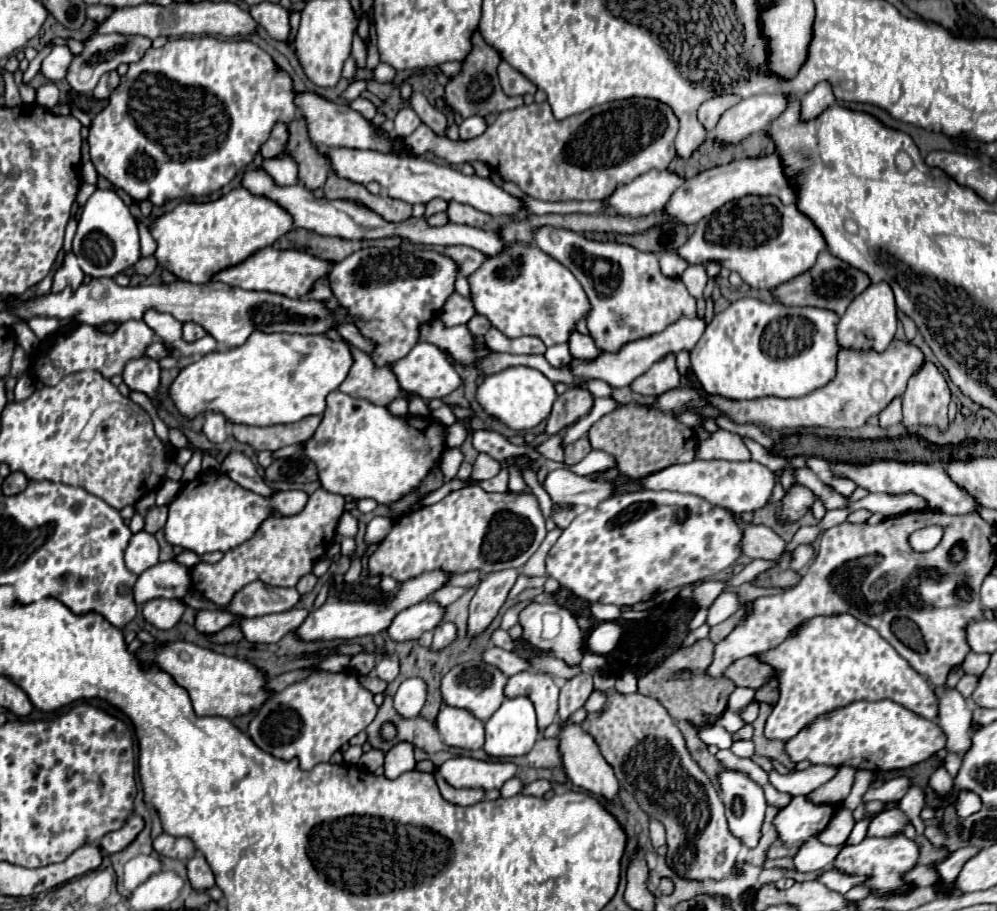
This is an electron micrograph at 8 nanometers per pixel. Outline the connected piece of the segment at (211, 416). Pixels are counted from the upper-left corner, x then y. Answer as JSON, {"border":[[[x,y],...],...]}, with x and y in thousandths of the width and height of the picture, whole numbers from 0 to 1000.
{"border":[[[206,453],[204,475],[208,477],[208,482],[212,486],[216,486],[216,488],[224,486],[228,482],[228,460],[220,453]]]}

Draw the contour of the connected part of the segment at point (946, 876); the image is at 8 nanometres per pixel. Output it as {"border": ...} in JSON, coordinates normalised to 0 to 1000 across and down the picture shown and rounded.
{"border":[[[966,930],[966,932],[960,932],[958,936],[954,936],[944,947],[940,947],[940,956],[944,958],[944,967],[954,969],[956,965],[959,965],[966,948],[974,943],[976,939],[980,939],[980,935],[980,930]]]}

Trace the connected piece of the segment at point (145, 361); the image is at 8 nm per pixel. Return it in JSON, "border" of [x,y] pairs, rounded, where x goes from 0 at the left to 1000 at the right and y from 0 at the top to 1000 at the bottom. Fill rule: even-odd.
{"border":[[[141,392],[141,394],[127,398],[127,405],[123,407],[123,418],[131,427],[143,429],[153,438],[157,431],[157,425],[159,425],[159,407],[161,407],[161,403],[155,394]]]}

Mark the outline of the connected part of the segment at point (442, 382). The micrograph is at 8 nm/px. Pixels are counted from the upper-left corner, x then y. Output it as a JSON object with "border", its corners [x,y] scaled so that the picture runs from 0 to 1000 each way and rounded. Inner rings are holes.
{"border":[[[420,374],[412,387],[396,401],[394,409],[404,427],[422,434],[426,440],[444,438],[462,423],[462,414],[442,383],[428,374]]]}

